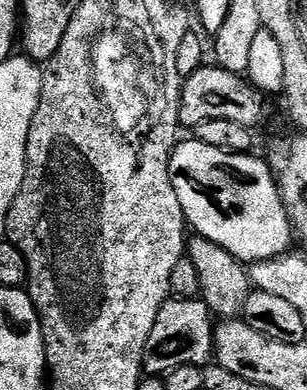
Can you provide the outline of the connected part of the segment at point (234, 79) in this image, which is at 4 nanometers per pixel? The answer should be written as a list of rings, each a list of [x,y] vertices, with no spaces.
[[[202,66],[183,82],[183,93],[179,103],[179,122],[184,129],[194,130],[201,122],[214,122],[217,118],[241,122],[254,129],[267,112],[268,97],[255,87],[246,75],[230,72],[218,66]]]

